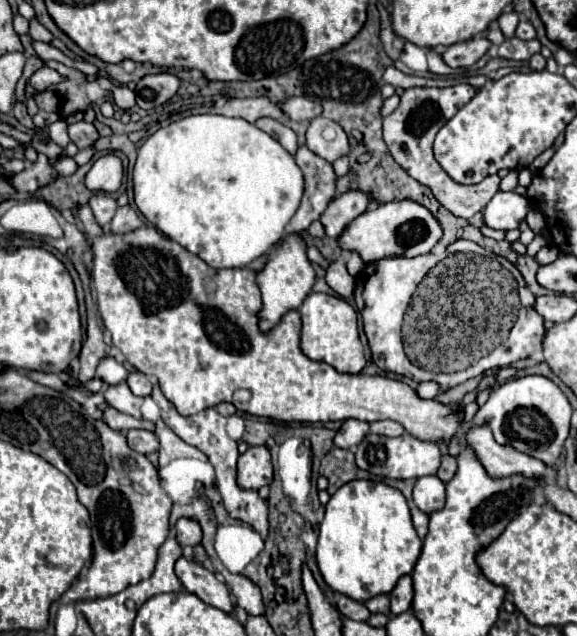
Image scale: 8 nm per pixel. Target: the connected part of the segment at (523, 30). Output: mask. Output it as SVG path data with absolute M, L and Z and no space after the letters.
M521 20L521 22L519 22L519 26L517 26L515 36L517 36L517 38L521 38L521 40L533 40L533 38L535 38L535 28L531 26L531 22L529 22L529 20Z

